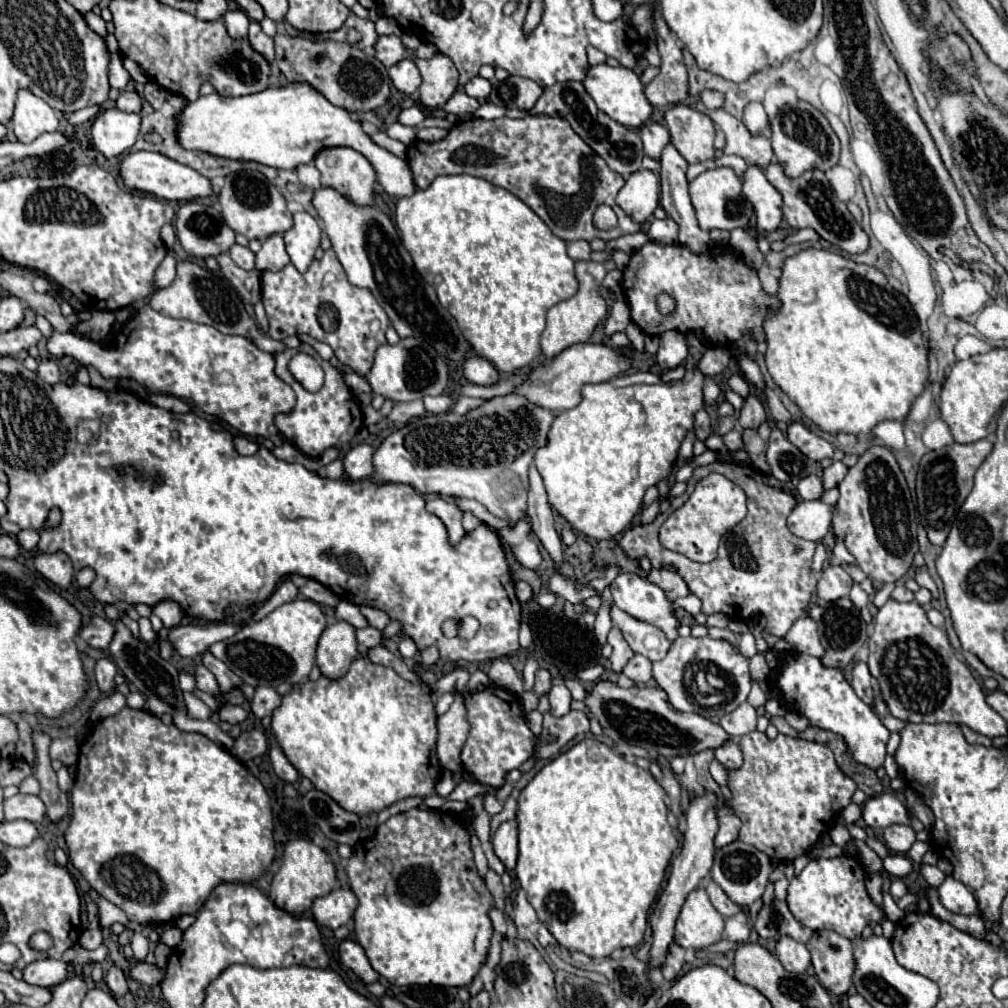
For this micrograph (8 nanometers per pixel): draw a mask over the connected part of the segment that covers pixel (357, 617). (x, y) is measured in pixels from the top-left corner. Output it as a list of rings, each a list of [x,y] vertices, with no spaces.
[[[341,600],[339,602],[339,606],[337,606],[337,620],[347,620],[351,626],[355,626],[355,628],[365,628],[365,626],[369,626],[367,624],[367,620],[363,618],[363,614],[359,612],[359,606],[357,604],[351,604],[351,602],[347,602],[347,600]]]

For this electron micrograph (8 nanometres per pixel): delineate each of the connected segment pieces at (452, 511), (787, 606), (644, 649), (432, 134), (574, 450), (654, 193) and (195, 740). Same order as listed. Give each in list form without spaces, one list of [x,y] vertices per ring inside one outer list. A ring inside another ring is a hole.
[[[445,498],[427,500],[425,510],[435,514],[437,518],[441,518],[441,522],[447,526],[447,532],[451,534],[453,544],[457,544],[465,536],[465,530],[461,526],[461,514],[463,512],[459,510],[459,506],[453,500],[445,500]]]
[[[713,462],[693,472],[693,478],[687,482],[687,492],[675,498],[665,514],[659,514],[657,520],[649,526],[635,526],[627,530],[619,540],[619,546],[629,558],[637,562],[647,556],[653,568],[673,566],[675,572],[685,580],[689,592],[701,600],[701,612],[705,616],[715,612],[723,612],[731,620],[757,620],[765,616],[767,632],[783,638],[793,626],[793,622],[801,618],[801,614],[807,614],[809,600],[817,588],[817,574],[811,570],[815,542],[797,538],[787,528],[787,516],[791,514],[795,504],[797,500],[773,476],[767,478],[757,468],[741,466],[737,462]],[[711,472],[723,474],[747,494],[747,516],[727,534],[723,534],[717,560],[701,564],[687,560],[677,552],[665,550],[659,542],[659,528],[665,518],[689,498],[695,484]]]
[[[617,606],[611,608],[611,620],[623,632],[623,636],[625,636],[627,644],[633,648],[633,652],[647,656],[651,662],[665,658],[665,654],[669,652],[671,642],[667,640],[663,630],[657,630],[657,626],[635,620],[633,616],[619,610]]]
[[[421,128],[421,130],[417,130],[417,140],[437,142],[437,140],[445,138],[445,134],[447,134],[447,130],[443,130],[443,128]]]
[[[689,332],[687,340],[693,354],[689,354],[685,362],[687,374],[683,380],[662,382],[659,376],[650,371],[638,371],[619,376],[620,386],[617,386],[617,382],[585,384],[581,404],[557,414],[549,432],[547,446],[539,448],[535,454],[535,466],[543,478],[549,504],[577,532],[597,540],[607,540],[621,534],[639,512],[645,490],[649,486],[655,486],[659,480],[671,476],[673,466],[679,458],[679,446],[687,432],[693,428],[695,414],[705,406],[705,376],[697,370],[699,356],[703,356],[705,350],[705,338],[699,332]]]
[[[637,170],[625,182],[625,186],[617,194],[617,206],[623,208],[635,222],[645,222],[653,210],[659,206],[659,174],[651,170]]]
[[[123,708],[123,712],[101,720],[93,728],[93,734],[87,738],[87,742],[79,750],[77,776],[75,776],[75,786],[71,790],[71,804],[73,804],[73,814],[71,814],[71,824],[65,832],[65,842],[67,842],[67,850],[69,850],[69,858],[73,866],[83,874],[83,878],[91,884],[91,888],[99,896],[119,906],[131,922],[161,924],[161,922],[171,922],[183,914],[197,914],[197,910],[203,906],[203,902],[207,900],[207,896],[217,884],[253,882],[263,874],[263,870],[275,858],[273,814],[271,814],[269,796],[263,784],[237,758],[233,758],[225,748],[219,748],[215,742],[211,742],[203,734],[181,732],[173,724],[165,726],[155,714],[149,714],[145,710]]]

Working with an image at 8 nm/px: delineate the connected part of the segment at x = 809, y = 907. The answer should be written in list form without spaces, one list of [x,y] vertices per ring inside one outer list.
[[[843,854],[837,858],[811,860],[807,868],[789,884],[789,910],[801,924],[809,926],[811,930],[835,930],[837,934],[855,940],[861,936],[869,920],[877,924],[885,920],[883,908],[871,900],[865,888],[865,878],[865,868],[855,856]]]

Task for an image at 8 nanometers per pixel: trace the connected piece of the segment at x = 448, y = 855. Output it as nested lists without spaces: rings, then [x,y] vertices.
[[[407,810],[403,814],[391,816],[389,820],[385,820],[383,824],[379,824],[375,836],[367,842],[361,842],[353,856],[347,862],[347,874],[349,874],[349,884],[353,894],[359,900],[359,908],[355,910],[355,936],[357,942],[363,946],[371,966],[383,976],[387,978],[391,984],[399,984],[399,986],[409,986],[409,984],[435,984],[435,986],[453,986],[453,988],[461,988],[461,986],[469,986],[471,980],[477,976],[477,972],[481,970],[481,966],[487,962],[489,956],[489,946],[491,946],[491,936],[493,936],[493,926],[491,926],[491,918],[489,918],[489,910],[495,908],[493,896],[485,886],[485,880],[479,876],[475,862],[473,862],[473,852],[471,852],[471,844],[469,844],[469,832],[463,826],[463,822],[459,822],[455,816],[445,814],[445,812],[435,812],[435,810]]]

